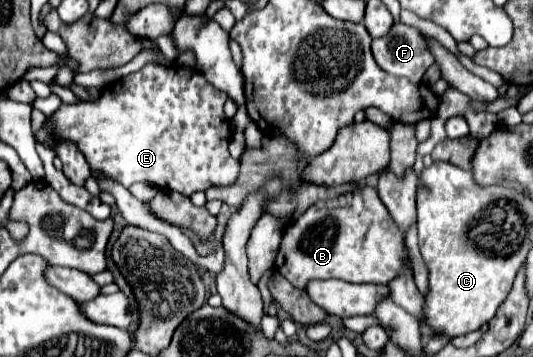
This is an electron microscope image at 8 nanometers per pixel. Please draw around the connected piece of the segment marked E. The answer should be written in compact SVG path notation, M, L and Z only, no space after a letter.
M156 63L144 65L140 71L114 81L104 89L98 101L82 101L78 105L62 105L50 119L46 127L42 127L34 139L56 151L58 143L72 141L78 151L86 157L92 175L98 177L98 171L112 181L130 187L138 181L148 181L160 189L178 191L182 195L192 195L194 191L206 191L214 185L230 185L236 181L240 163L230 157L228 141L230 141L230 121L226 119L222 107L228 95L214 89L204 75L196 73L196 69L188 67L160 67Z

